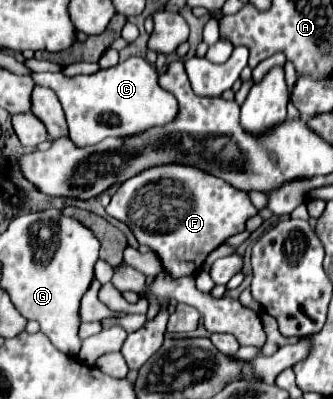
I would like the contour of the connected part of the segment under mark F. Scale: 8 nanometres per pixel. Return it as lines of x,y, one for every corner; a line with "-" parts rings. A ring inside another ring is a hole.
180,163
144,169
136,177
124,181
112,195
106,213
124,221
136,235
140,245
148,245
158,253
166,273
182,277
196,273
208,253
222,245
230,235
244,231
246,219
258,213
244,191
236,191
224,179

